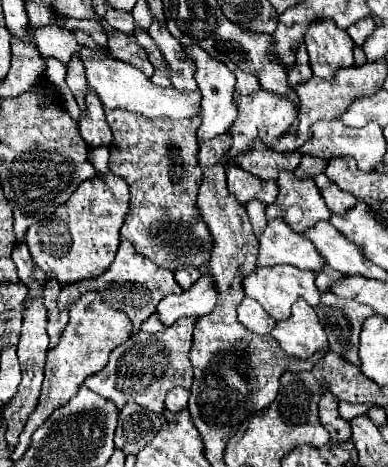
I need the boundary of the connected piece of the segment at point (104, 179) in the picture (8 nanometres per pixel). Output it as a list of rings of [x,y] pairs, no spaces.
[[[97,174],[69,196],[47,220],[35,222],[27,234],[25,244],[35,264],[61,284],[73,284],[101,276],[113,262],[119,248],[119,230],[129,212],[127,182],[115,174]]]

